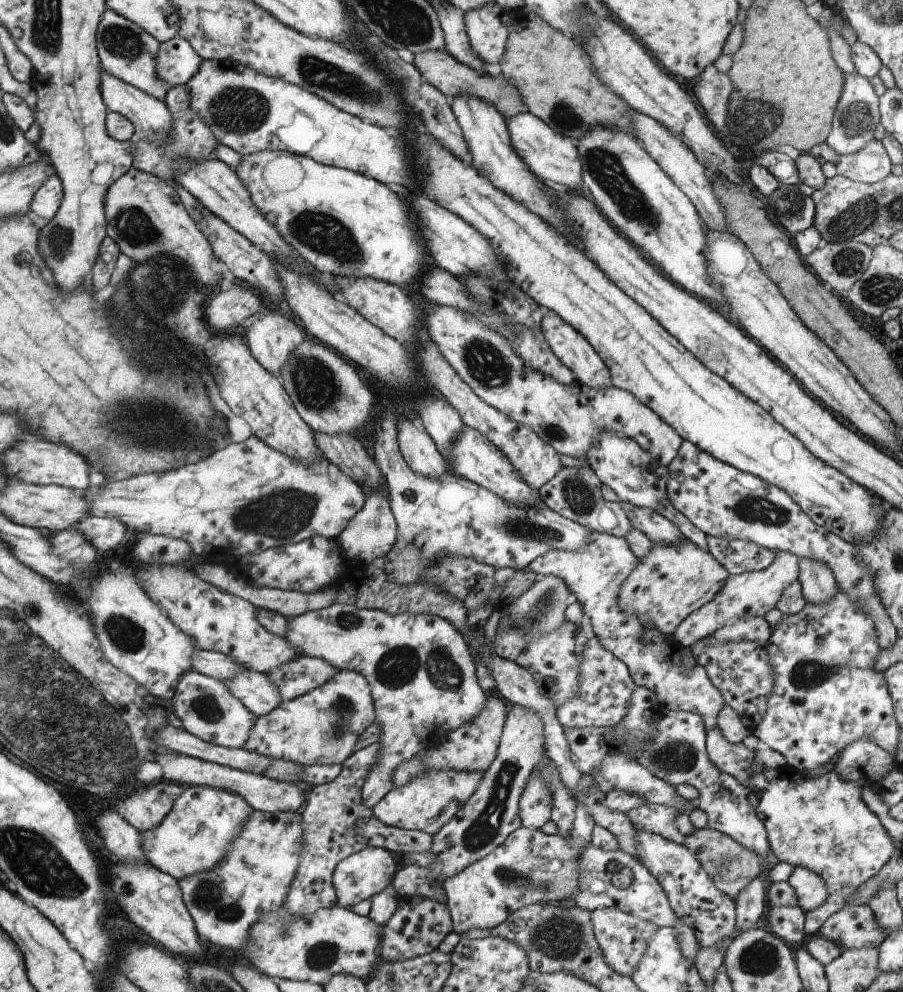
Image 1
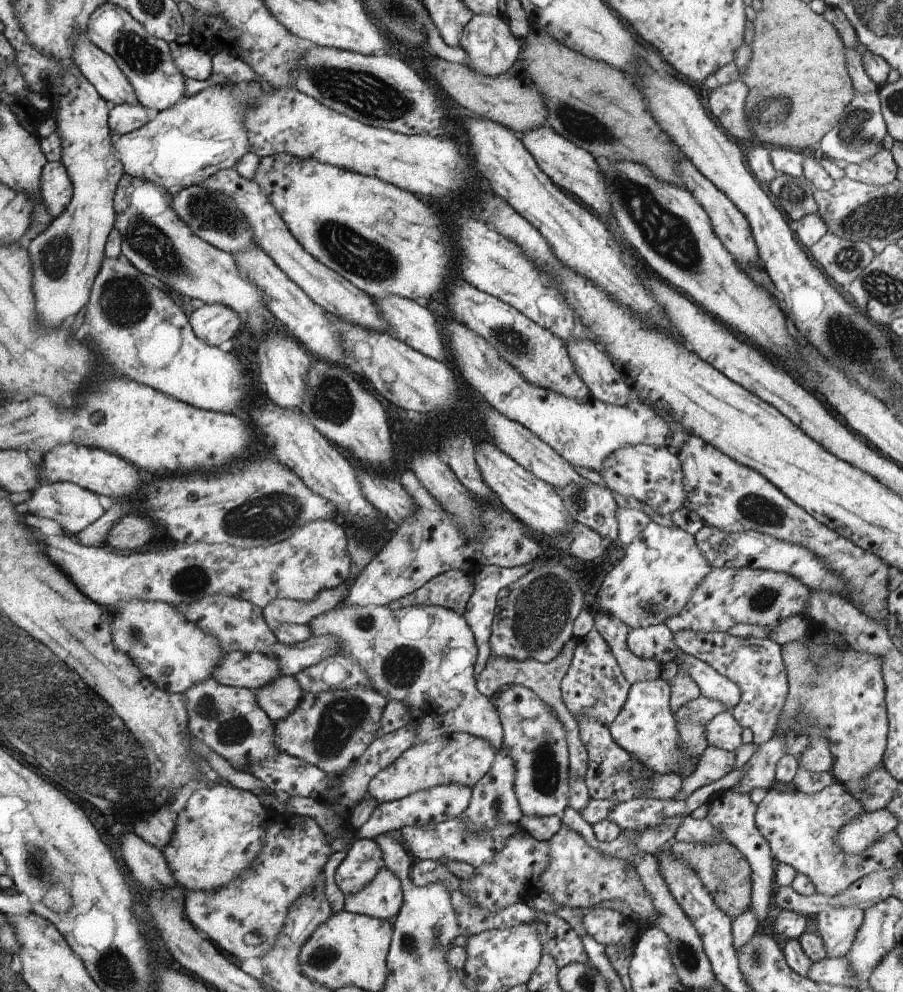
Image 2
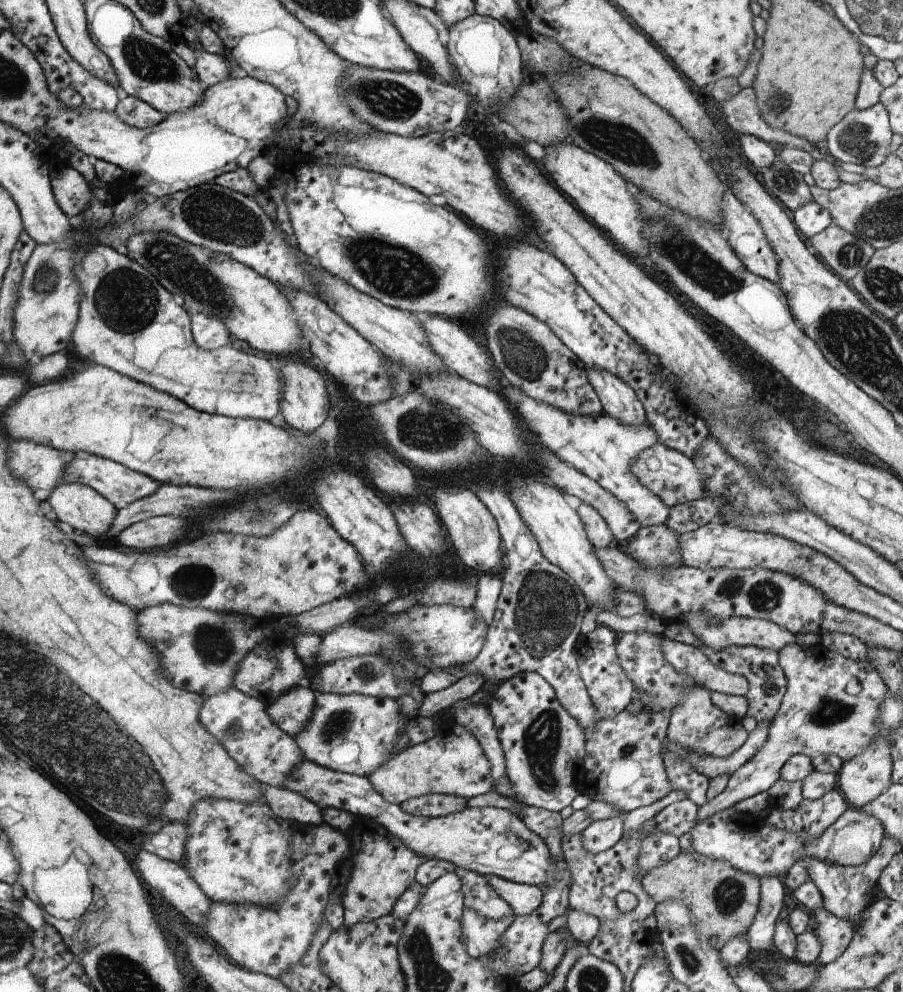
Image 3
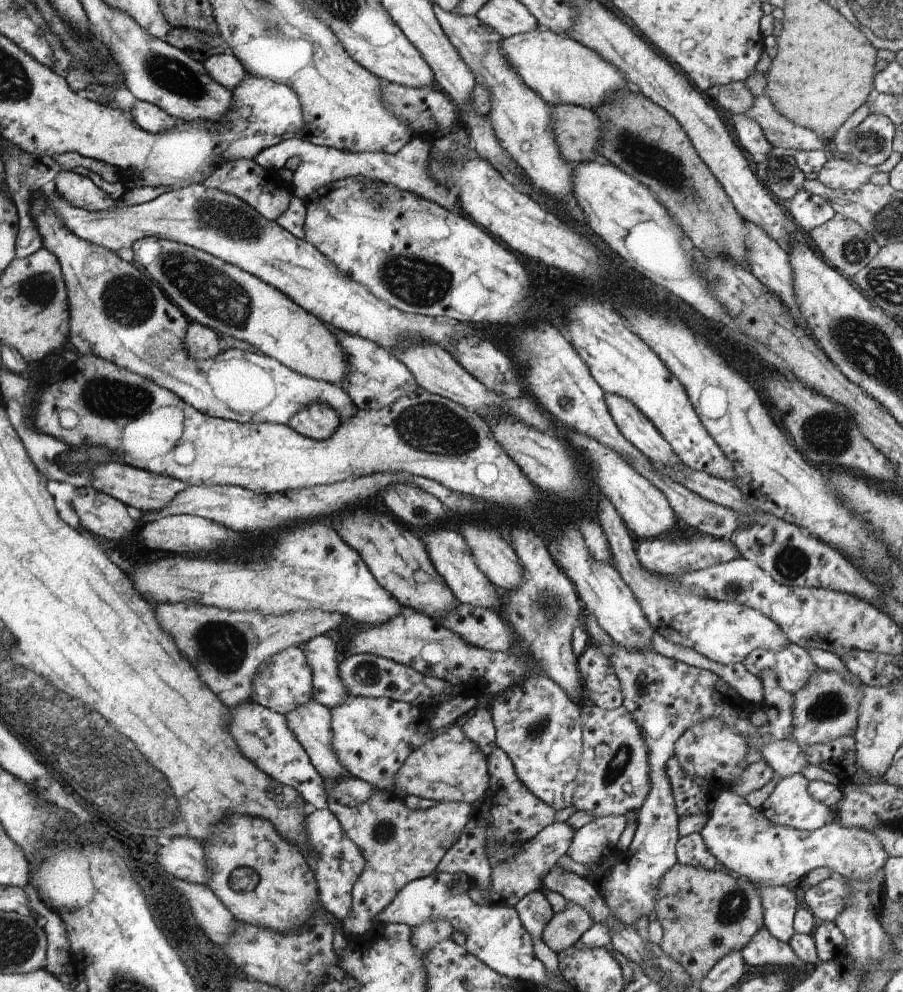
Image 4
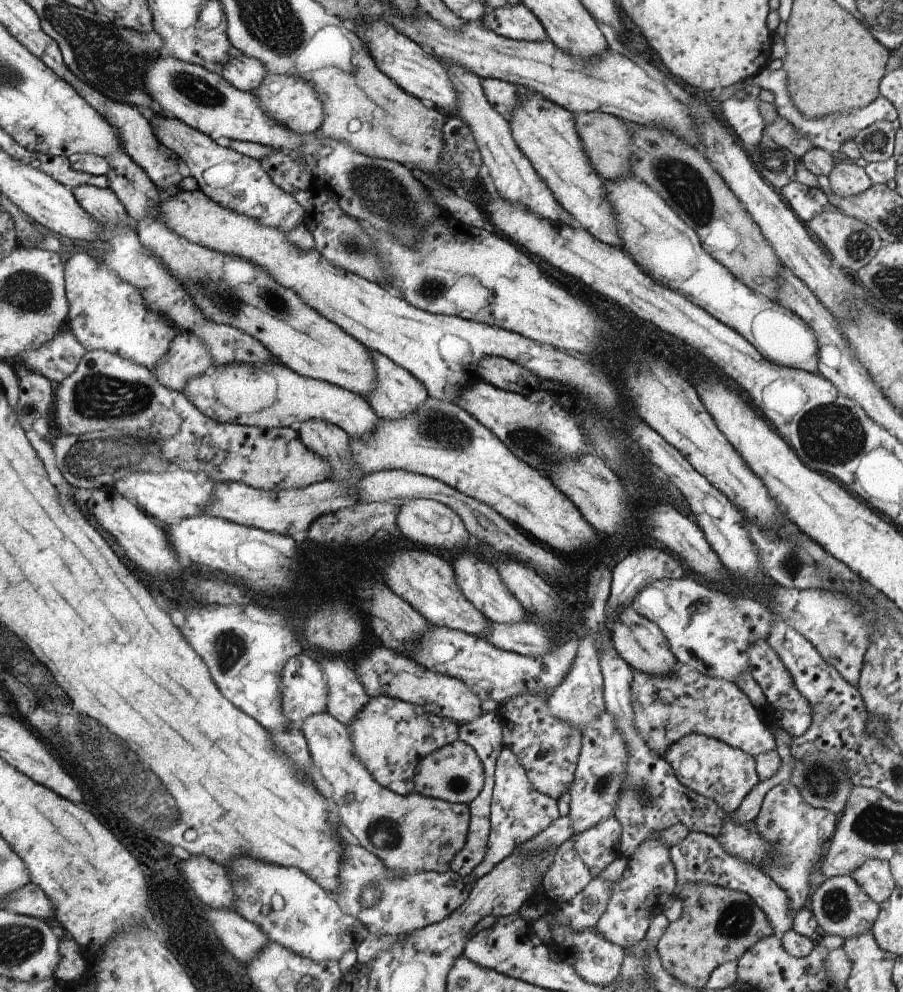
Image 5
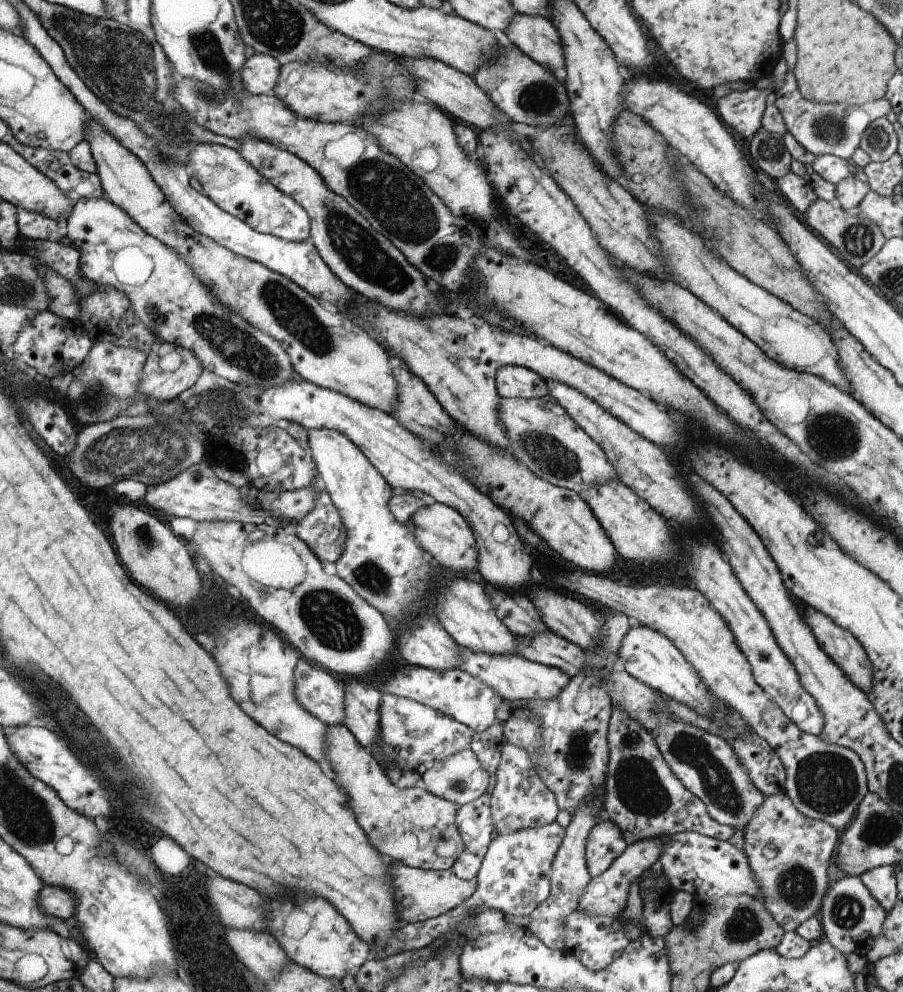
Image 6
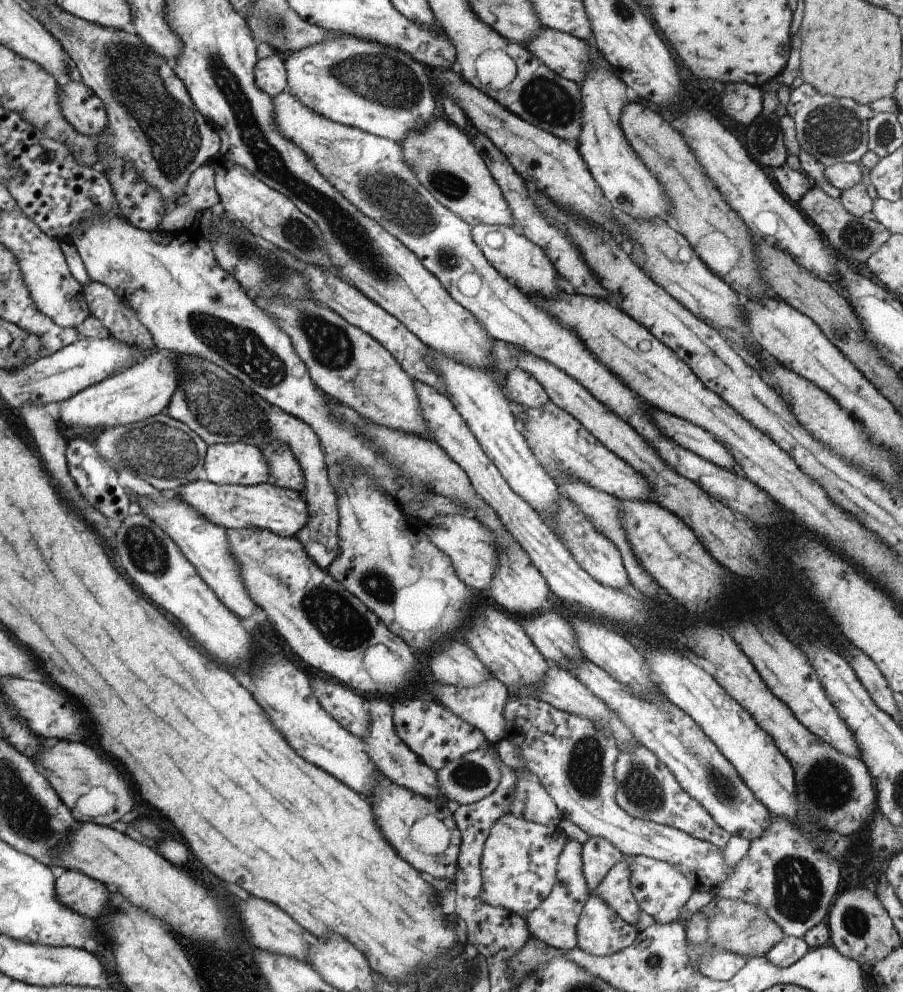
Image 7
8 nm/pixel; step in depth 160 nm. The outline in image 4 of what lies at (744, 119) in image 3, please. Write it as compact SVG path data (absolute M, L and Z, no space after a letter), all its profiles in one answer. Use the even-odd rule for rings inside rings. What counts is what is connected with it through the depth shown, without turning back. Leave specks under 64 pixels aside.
M764 94L754 98L752 106L744 114L760 125L763 136L772 146L793 151L823 150L822 139L812 130L796 126L782 116L774 108L770 97Z

